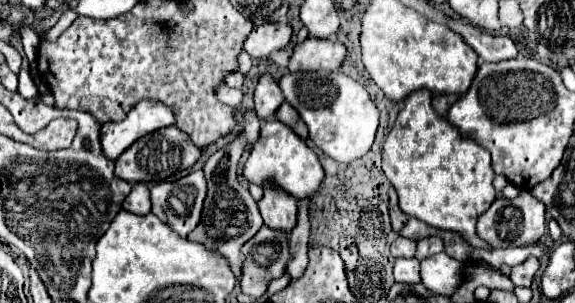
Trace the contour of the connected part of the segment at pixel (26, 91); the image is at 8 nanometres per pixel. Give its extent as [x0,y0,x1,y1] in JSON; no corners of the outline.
[18,69,38,97]

